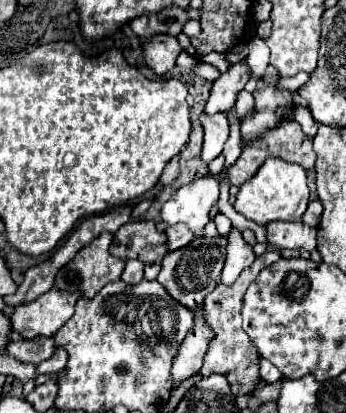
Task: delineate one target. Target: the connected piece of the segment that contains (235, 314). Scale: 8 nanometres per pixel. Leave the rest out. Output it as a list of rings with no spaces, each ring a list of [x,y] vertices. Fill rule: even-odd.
[[[268,250],[262,256],[256,258],[256,262],[252,266],[248,266],[238,280],[232,286],[222,286],[218,284],[214,292],[210,292],[206,296],[206,324],[210,324],[210,330],[214,332],[214,338],[210,340],[210,346],[206,350],[206,360],[204,366],[200,370],[202,376],[210,376],[210,374],[222,374],[226,376],[232,394],[250,394],[254,390],[254,386],[258,384],[258,350],[254,348],[254,344],[250,342],[250,338],[246,336],[246,332],[242,330],[242,316],[240,316],[240,308],[242,308],[242,298],[244,292],[248,288],[248,284],[260,274],[262,268],[274,264],[280,258],[278,252]]]

